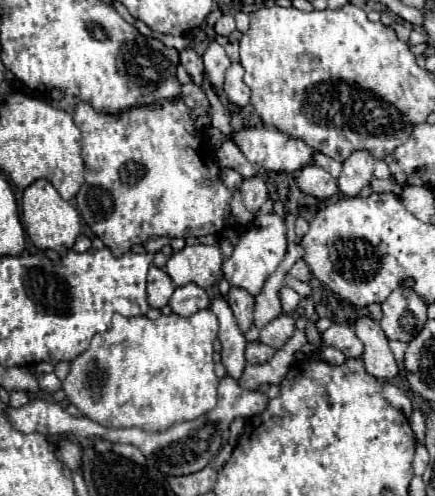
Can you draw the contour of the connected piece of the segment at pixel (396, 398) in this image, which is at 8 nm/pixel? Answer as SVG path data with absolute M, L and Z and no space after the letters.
M384 383L384 397L386 397L388 403L392 403L396 409L404 411L406 417L410 417L412 405L410 405L410 399L404 395L404 391L400 391L398 387L394 387L394 385L390 385L390 383Z

